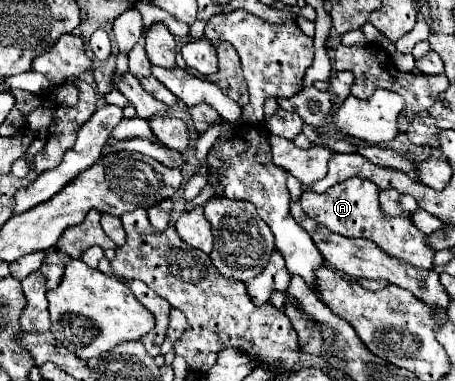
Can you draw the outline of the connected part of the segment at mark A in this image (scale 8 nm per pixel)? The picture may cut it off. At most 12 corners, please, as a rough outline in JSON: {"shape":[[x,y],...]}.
{"shape":[[353,177],[305,191],[303,211],[343,237],[431,269],[435,249],[409,217],[391,217],[379,189]]}

